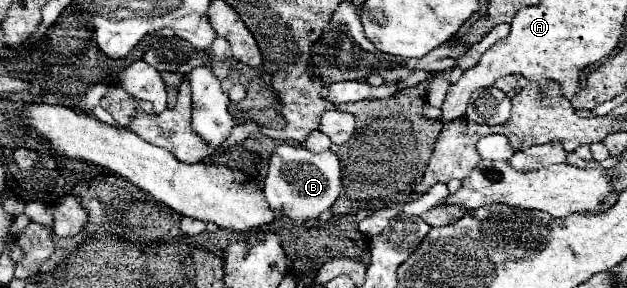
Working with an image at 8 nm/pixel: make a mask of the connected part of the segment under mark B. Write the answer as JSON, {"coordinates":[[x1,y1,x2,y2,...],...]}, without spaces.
{"coordinates":[[283,144,269,158,269,170,265,176,265,198,271,208,283,210,293,220,319,218,329,210,341,192,341,164,335,152,311,152,303,146]]}

